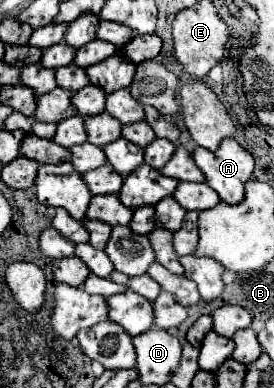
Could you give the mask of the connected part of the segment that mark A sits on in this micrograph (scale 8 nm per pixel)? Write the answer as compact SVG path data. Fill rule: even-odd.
M233 138L223 140L215 152L195 148L191 156L205 174L205 184L211 186L225 204L239 204L243 200L243 186L253 174L253 156Z

